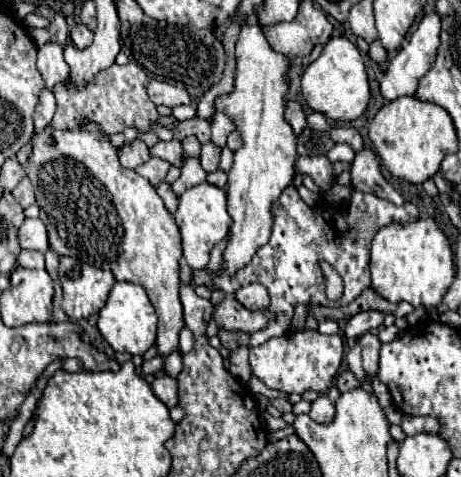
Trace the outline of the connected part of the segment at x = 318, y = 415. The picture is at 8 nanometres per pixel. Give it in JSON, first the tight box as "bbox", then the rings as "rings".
{"bbox":[310,395,336,423],"rings":[[[320,395],[314,403],[312,403],[312,409],[310,409],[310,417],[316,421],[316,423],[332,423],[332,417],[334,417],[336,409],[334,405],[328,401],[326,395]]]}

